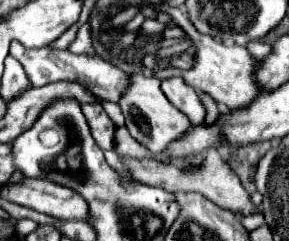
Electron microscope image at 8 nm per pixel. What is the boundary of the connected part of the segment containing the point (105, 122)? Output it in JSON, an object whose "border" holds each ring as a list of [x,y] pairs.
{"border":[[[84,105],[82,113],[86,117],[86,123],[90,127],[90,133],[96,141],[96,145],[104,151],[114,149],[114,131],[116,125],[112,123],[112,119],[108,117],[108,113],[102,109],[102,105]]]}

